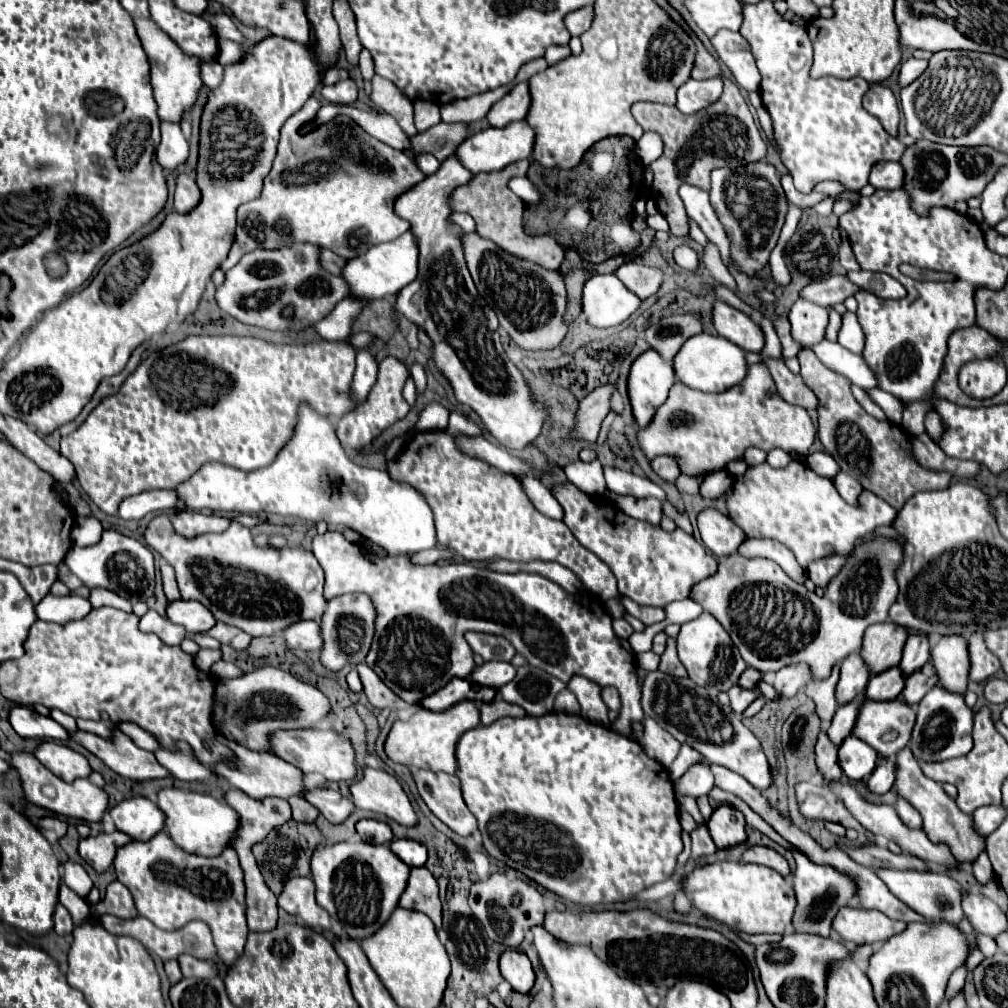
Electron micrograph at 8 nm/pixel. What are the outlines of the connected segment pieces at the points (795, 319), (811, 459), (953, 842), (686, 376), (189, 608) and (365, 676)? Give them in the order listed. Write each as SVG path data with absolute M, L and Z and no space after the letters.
M799 297L789 311L793 337L803 347L811 347L811 345L823 341L825 327L827 327L827 321L829 321L827 317L829 317L827 307L821 307L817 303L811 303L811 301Z
M825 451L811 453L811 455L805 457L805 461L807 461L807 465L809 465L811 469L815 469L817 475L821 475L821 477L833 479L833 477L837 475L837 471L841 471L839 465L835 463L835 459L833 459L829 453L825 453Z
M905 747L903 751L897 753L895 763L899 763L899 775L895 779L895 789L897 789L899 797L907 799L921 813L923 831L927 833L927 837L933 843L945 843L949 847L951 855L959 863L973 863L985 851L987 835L979 835L971 815L965 815L963 811L959 811L955 801L943 791L943 787L923 775L923 771L909 747Z
M699 333L687 339L679 355L675 357L673 365L675 365L675 375L681 383L691 385L693 389L699 389L705 393L719 393L719 391L727 391L729 387L735 387L745 379L747 367L749 367L745 361L745 351L741 347L727 341L725 337L709 335L709 333Z
M173 601L167 607L167 617L187 633L207 633L215 625L215 617L199 601Z
M361 663L361 665L357 667L357 671L359 671L359 677L361 677L361 681L363 681L363 691L365 691L369 703L371 703L373 707L379 707L379 709L383 709L383 707L403 709L403 707L407 707L407 703L405 703L403 699L399 699L399 697L375 675L375 671L371 671L365 663Z

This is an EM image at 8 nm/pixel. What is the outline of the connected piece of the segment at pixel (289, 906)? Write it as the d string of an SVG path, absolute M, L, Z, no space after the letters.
M309 877L287 879L277 898L278 906L291 915L297 915L309 927L331 927L331 919L315 901L315 885Z

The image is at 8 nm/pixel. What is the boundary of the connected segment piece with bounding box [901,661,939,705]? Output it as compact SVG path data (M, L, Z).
M927 661L919 671L915 671L913 675L907 675L907 683L901 693L901 699L909 705L917 705L923 699L923 695L937 683L939 683L939 677L935 673L935 667L931 661Z

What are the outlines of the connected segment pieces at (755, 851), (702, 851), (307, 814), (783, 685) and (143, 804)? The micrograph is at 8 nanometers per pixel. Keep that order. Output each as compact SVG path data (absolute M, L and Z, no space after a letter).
M753 845L743 853L743 861L745 863L759 863L759 865L767 865L771 869L775 869L777 873L781 873L783 877L787 877L791 873L789 863L785 861L783 855L779 855L775 849L771 847L763 847L763 845Z
M697 827L691 831L691 839L693 839L693 857L701 857L701 855L711 855L717 851L709 829L707 827Z
M289 797L287 801L291 803L293 819L297 819L297 821L305 821L305 823L313 823L313 821L317 819L319 811L317 811L311 803L307 803L305 799L301 799L301 797Z
M795 663L791 667L783 667L781 671L775 673L773 679L773 687L781 693L781 699L789 699L793 697L803 685L807 685L811 681L811 669L807 667L807 663Z
M129 797L109 811L115 827L135 841L151 839L163 829L163 813L145 797Z

